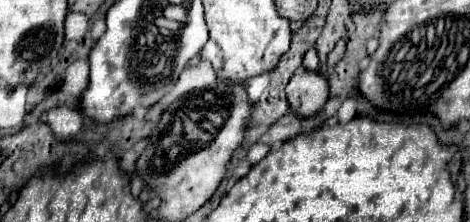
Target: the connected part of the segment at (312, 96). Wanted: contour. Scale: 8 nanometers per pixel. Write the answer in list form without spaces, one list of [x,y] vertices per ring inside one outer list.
[[[298,69],[286,85],[286,95],[292,111],[300,117],[316,115],[328,99],[328,81],[310,69]]]

